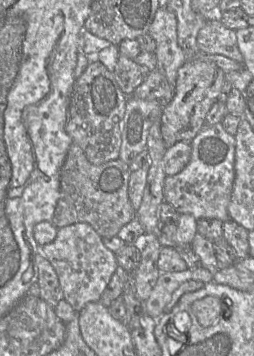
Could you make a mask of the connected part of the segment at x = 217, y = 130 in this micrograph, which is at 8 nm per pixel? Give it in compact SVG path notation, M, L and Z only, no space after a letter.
M222 123L205 125L191 141L192 152L188 164L177 174L166 177L164 201L180 214L202 218L230 219L228 205L231 200L235 178L235 137L229 134Z

